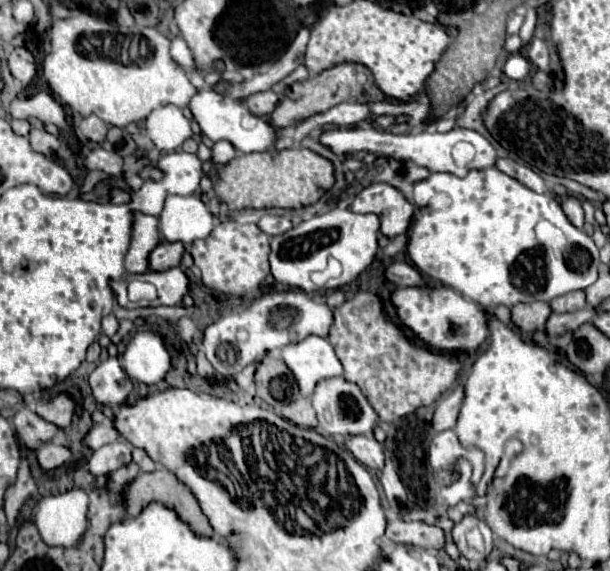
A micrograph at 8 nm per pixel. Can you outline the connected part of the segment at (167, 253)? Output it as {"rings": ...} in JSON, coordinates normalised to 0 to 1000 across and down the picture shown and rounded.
{"rings":[[[262,422],[256,429],[256,436],[246,443],[243,450],[243,464],[249,475],[272,475],[282,468],[295,464],[302,443],[302,429],[298,426],[275,426],[275,422]]]}

